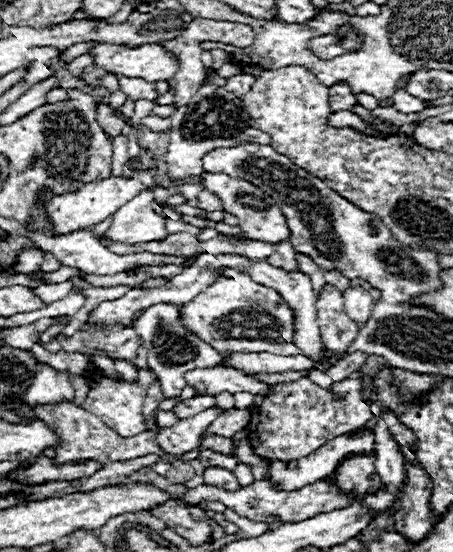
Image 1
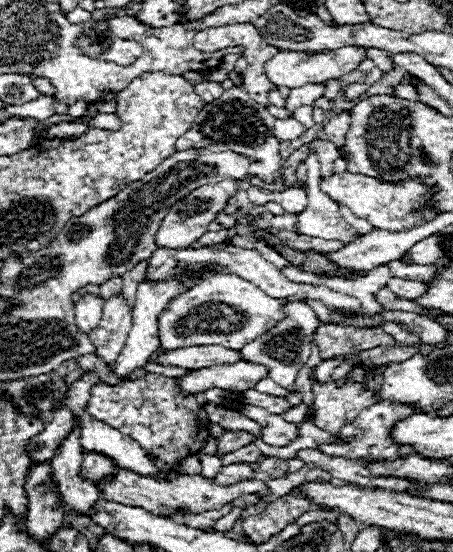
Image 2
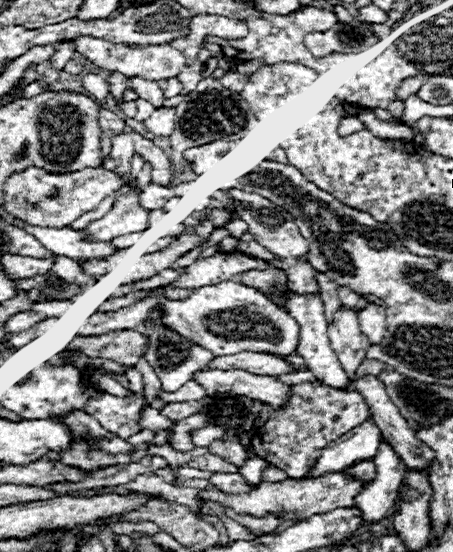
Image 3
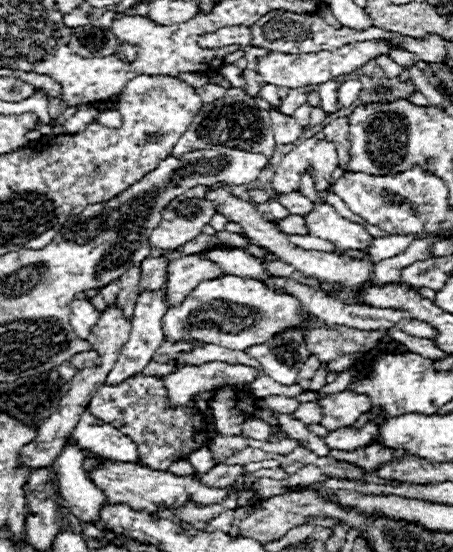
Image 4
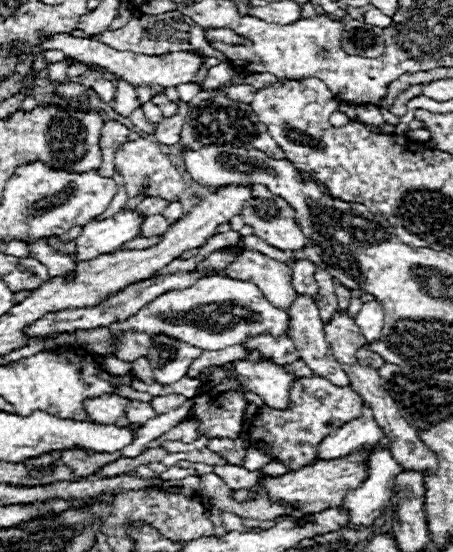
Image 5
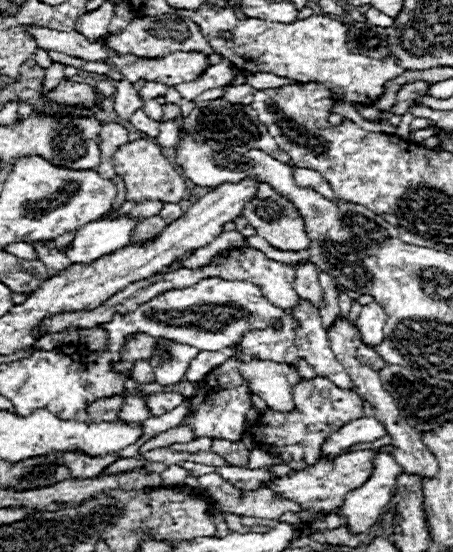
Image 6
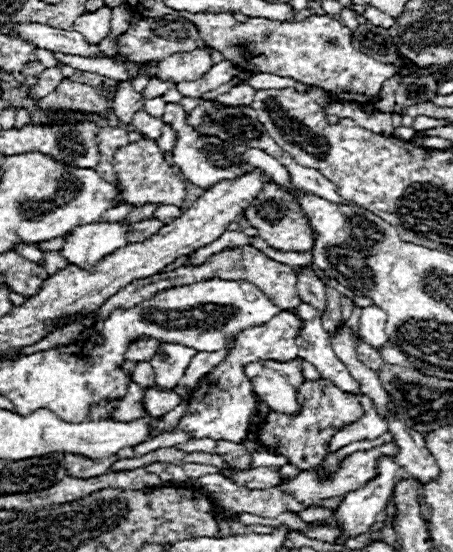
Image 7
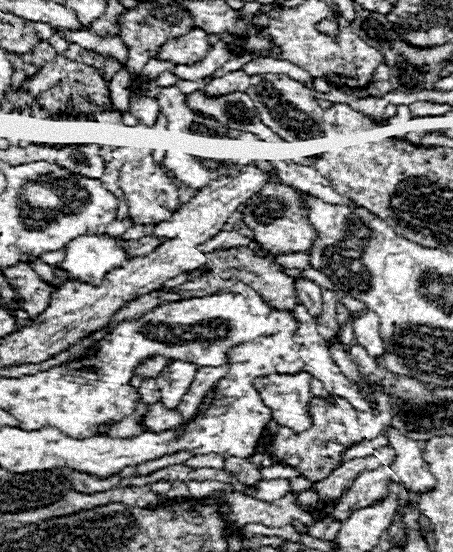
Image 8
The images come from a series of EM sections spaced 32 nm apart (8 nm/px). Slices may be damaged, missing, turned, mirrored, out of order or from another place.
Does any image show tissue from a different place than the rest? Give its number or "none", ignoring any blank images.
none

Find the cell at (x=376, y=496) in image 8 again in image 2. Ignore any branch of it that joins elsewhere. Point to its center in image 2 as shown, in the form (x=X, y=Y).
(x=191, y=493)

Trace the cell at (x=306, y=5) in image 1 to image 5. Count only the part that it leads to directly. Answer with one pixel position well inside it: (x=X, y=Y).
(x=279, y=12)

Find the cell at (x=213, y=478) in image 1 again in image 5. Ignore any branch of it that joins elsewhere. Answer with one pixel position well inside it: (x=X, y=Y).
(x=234, y=476)

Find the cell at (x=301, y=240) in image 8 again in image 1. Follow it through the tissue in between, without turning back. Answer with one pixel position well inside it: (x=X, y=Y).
(x=259, y=216)

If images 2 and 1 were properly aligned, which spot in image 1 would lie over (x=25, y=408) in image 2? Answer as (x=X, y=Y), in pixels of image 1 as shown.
(x=422, y=403)

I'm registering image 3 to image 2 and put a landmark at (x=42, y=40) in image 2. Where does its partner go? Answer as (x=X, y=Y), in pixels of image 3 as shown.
(x=411, y=41)

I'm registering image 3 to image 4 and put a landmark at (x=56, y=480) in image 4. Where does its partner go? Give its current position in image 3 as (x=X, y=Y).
(x=400, y=485)

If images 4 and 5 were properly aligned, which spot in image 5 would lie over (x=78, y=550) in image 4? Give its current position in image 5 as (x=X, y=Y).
(x=374, y=550)

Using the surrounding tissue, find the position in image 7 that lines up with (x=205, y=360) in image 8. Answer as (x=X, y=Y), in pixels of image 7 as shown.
(x=199, y=345)

